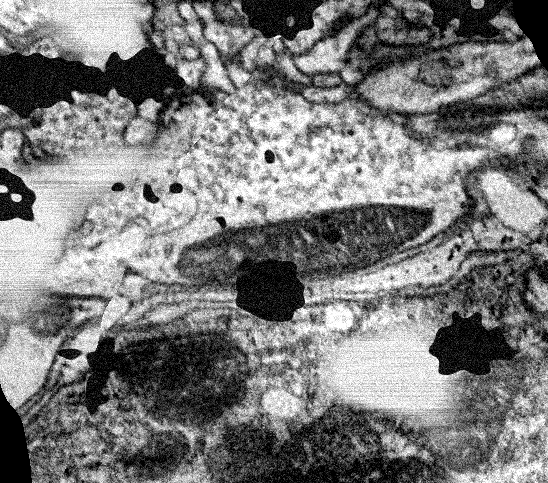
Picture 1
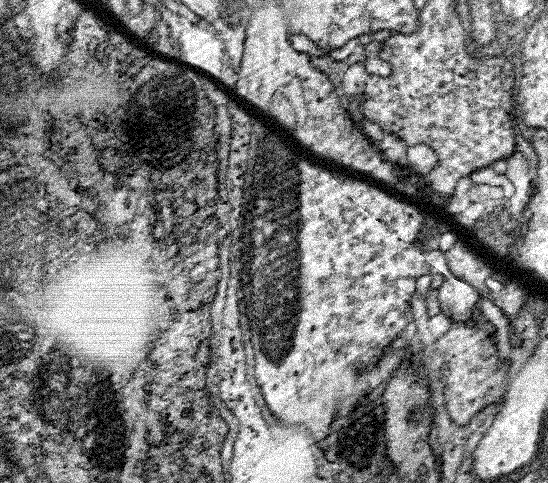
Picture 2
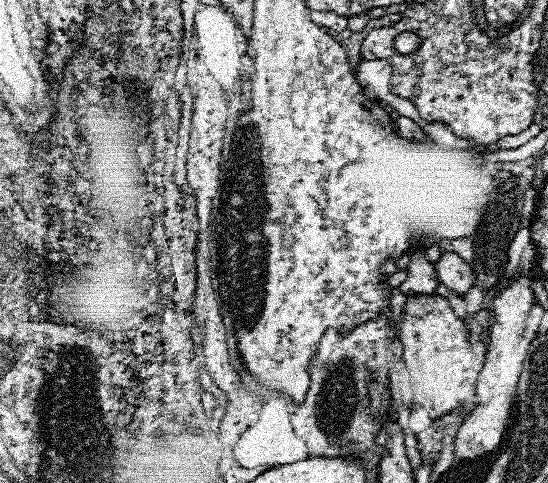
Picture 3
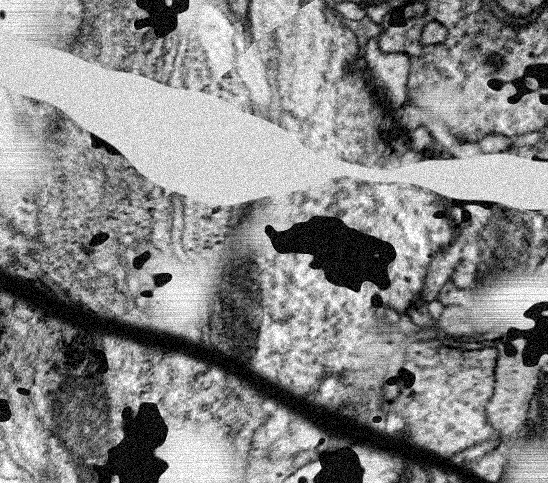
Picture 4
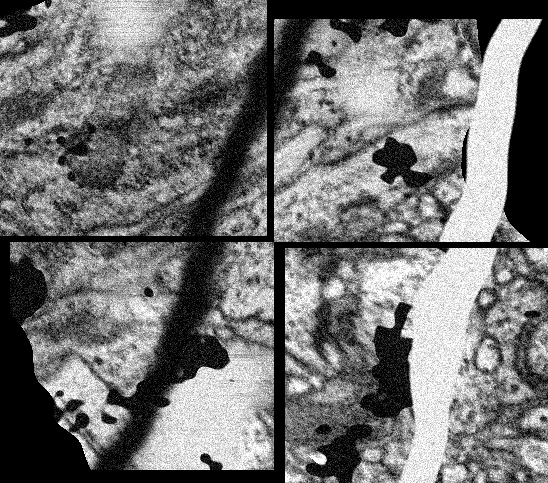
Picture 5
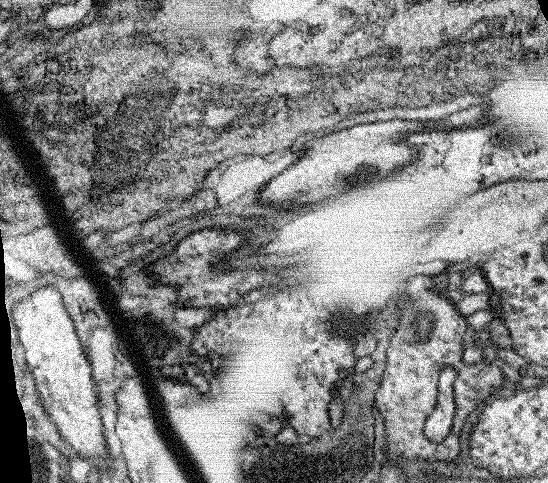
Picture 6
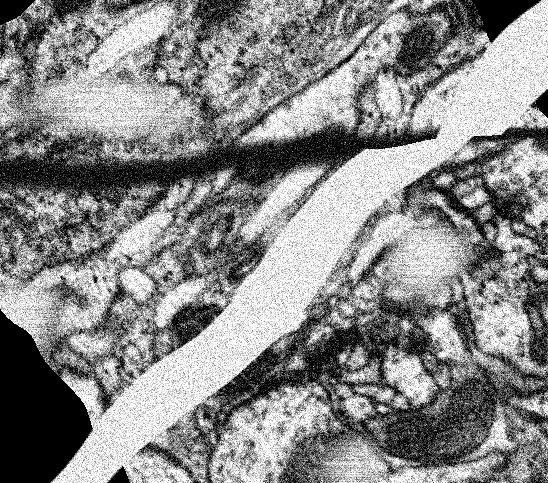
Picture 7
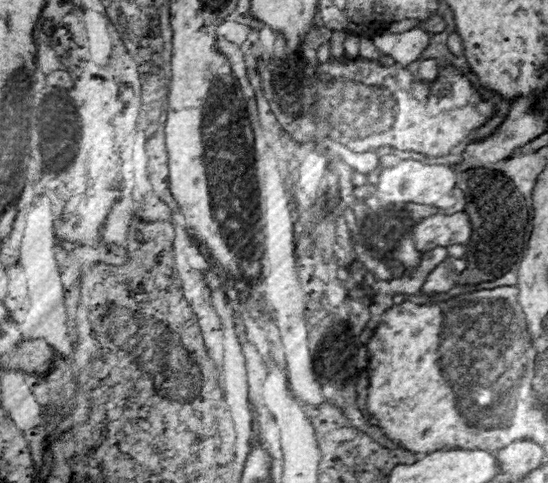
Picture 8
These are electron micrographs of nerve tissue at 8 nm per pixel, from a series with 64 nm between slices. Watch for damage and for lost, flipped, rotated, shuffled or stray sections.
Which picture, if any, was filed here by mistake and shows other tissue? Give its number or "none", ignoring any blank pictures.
none

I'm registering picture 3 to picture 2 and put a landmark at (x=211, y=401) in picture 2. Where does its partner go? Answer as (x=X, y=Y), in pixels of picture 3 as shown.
(x=199, y=421)

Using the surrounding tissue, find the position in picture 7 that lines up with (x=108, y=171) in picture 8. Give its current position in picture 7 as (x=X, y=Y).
(x=207, y=71)

